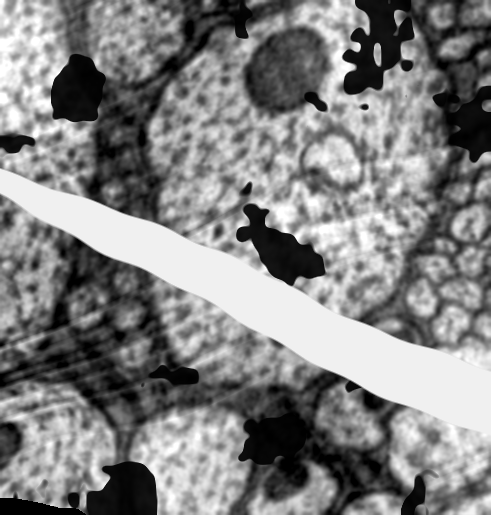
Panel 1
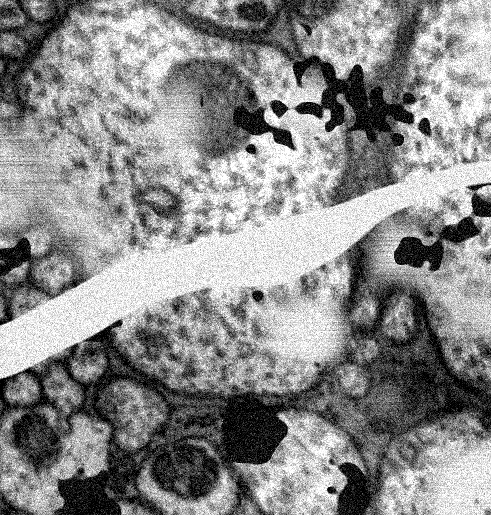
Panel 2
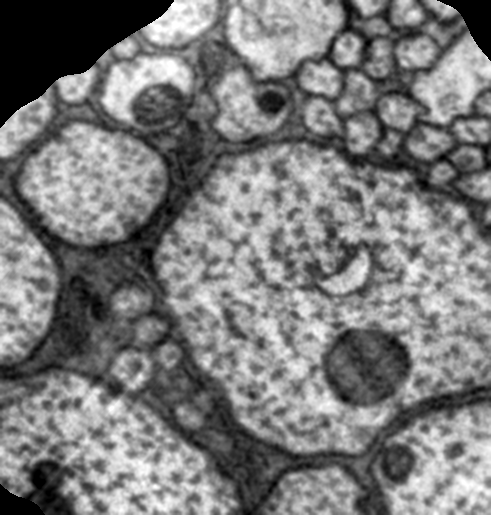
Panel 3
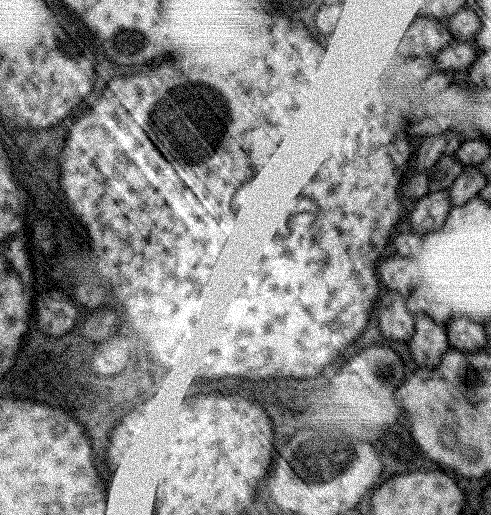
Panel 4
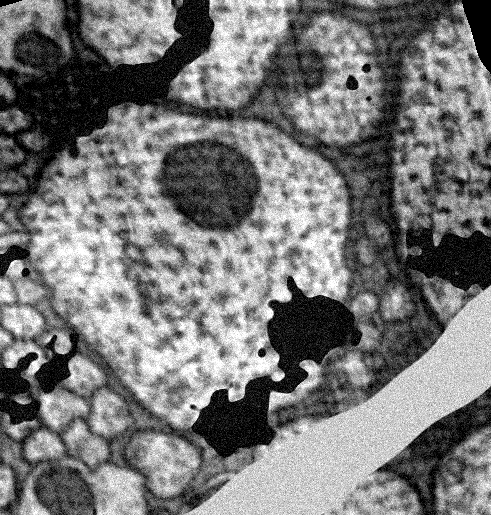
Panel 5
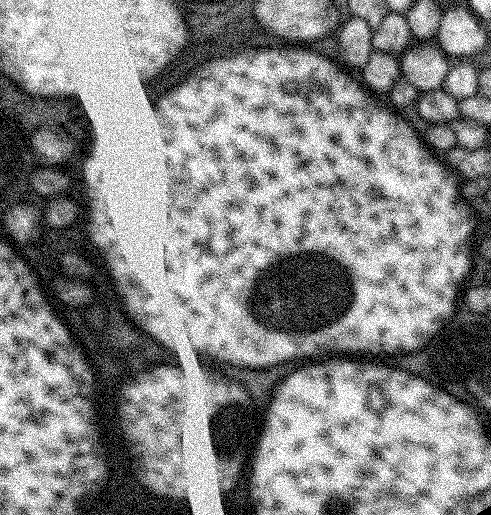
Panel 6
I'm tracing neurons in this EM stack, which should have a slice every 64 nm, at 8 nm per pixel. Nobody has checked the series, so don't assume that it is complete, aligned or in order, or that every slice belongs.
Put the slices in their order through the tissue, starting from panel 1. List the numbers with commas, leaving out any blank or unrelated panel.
1, 3, 4, 2, 5, 6

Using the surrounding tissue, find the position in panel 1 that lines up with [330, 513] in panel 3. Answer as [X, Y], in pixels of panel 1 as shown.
[143, 21]

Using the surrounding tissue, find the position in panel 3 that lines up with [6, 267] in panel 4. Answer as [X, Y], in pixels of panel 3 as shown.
[144, 436]

